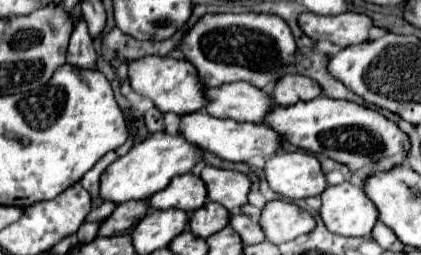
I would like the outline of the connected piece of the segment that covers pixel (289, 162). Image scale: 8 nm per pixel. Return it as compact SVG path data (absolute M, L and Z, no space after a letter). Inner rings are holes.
M304 151L272 155L266 159L264 177L268 185L286 199L316 197L326 187L318 159Z

